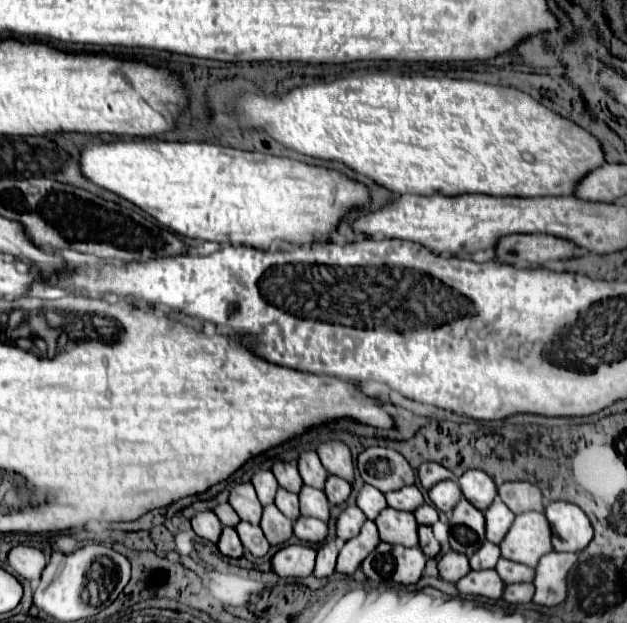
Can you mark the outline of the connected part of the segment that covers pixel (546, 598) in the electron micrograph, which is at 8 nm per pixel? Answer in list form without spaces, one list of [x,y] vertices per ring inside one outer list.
[[[548,552],[540,558],[534,576],[534,604],[556,606],[566,598],[566,574],[576,562],[576,558],[576,554],[568,552]]]

